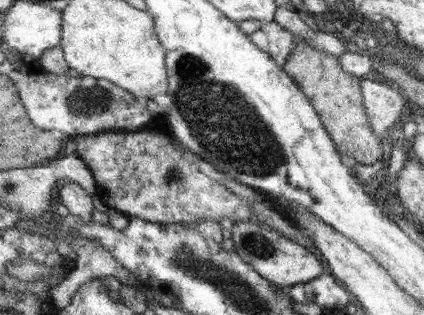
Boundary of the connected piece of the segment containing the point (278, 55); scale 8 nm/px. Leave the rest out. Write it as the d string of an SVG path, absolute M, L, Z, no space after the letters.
M277 21L263 22L261 28L251 34L251 38L283 67L296 47L296 36Z

